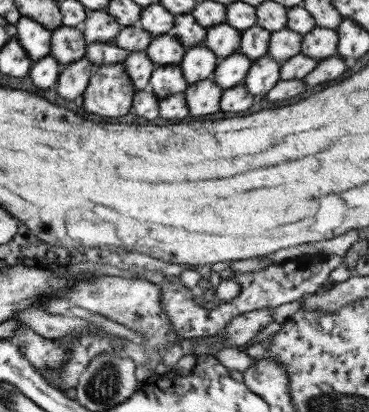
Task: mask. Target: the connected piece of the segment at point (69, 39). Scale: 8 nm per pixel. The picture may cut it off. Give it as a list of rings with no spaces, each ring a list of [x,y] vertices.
[[[61,25],[51,32],[49,54],[54,58],[60,70],[82,58],[85,48],[86,42],[84,42],[80,27]]]

